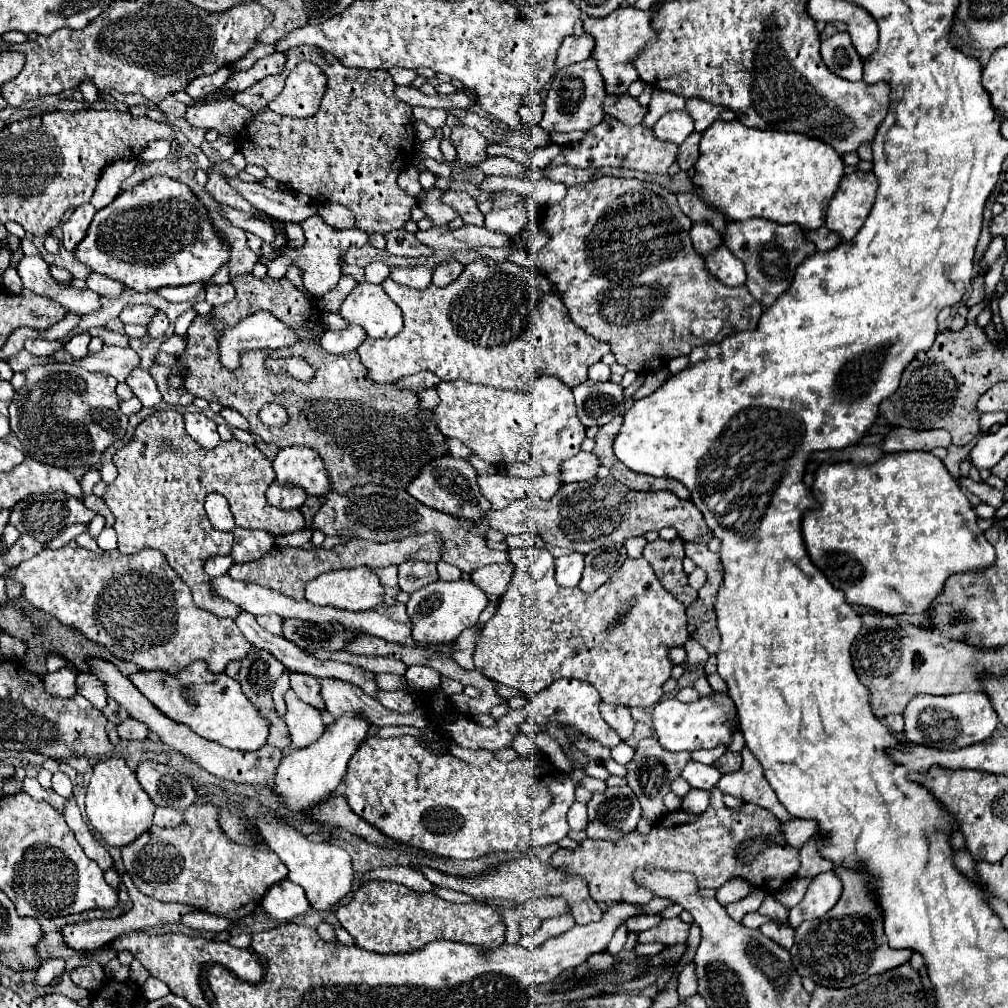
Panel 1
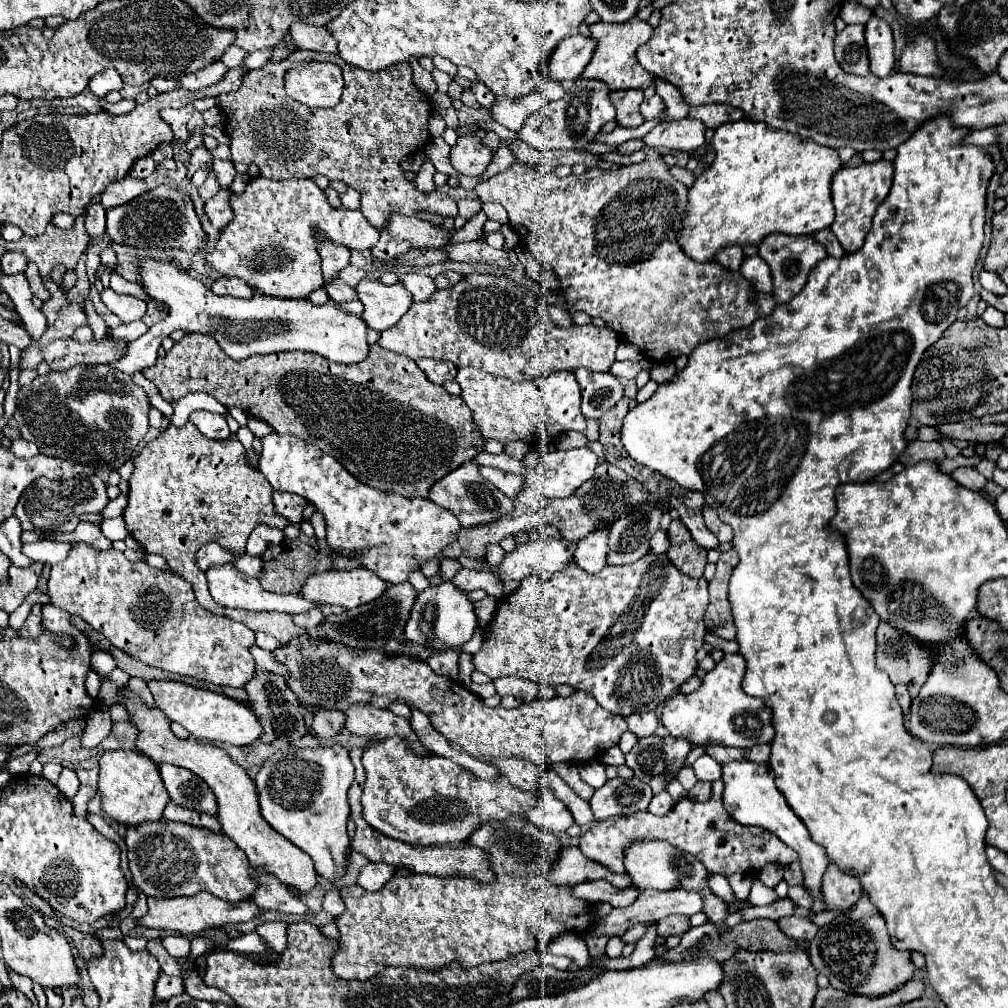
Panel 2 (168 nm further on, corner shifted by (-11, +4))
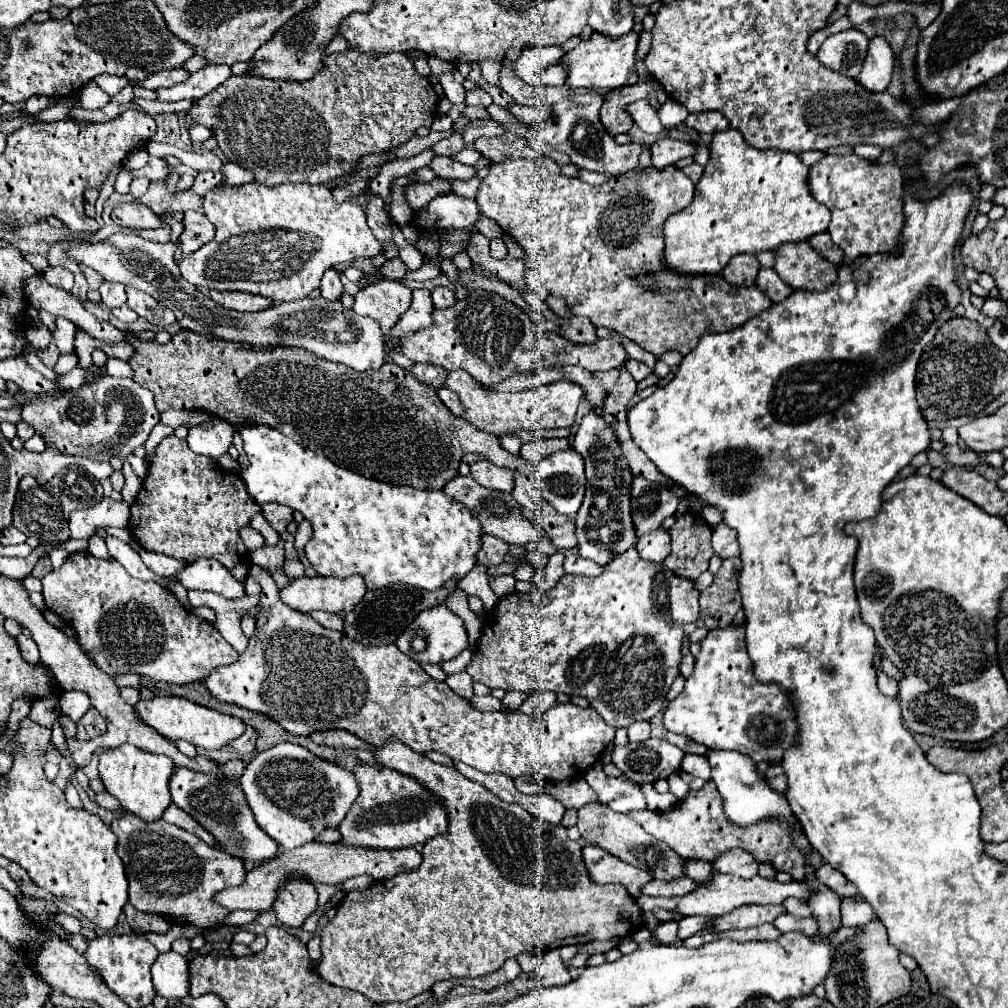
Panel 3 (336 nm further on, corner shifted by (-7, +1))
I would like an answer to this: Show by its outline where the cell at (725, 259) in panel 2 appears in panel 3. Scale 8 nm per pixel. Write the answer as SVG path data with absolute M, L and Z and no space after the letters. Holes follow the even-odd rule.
M739 254L727 264L727 268L723 270L723 278L735 286L753 286L759 268L761 264L755 256Z

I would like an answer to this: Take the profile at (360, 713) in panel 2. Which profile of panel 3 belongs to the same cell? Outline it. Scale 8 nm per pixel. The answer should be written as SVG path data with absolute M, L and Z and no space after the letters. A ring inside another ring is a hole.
M391 738L387 744L383 744L381 748L375 748L375 758L391 768L397 770L399 774L405 774L409 778L415 778L421 786L425 786L427 790L431 790L431 794L439 796L443 800L447 818L449 818L449 826L447 832L443 832L443 836L435 836L431 840L427 840L427 844L423 846L423 862L419 868L409 870L409 872L401 872L393 878L387 880L375 880L369 888L365 890L355 890L355 892L347 892L345 898L339 902L337 906L337 914L335 918L321 930L321 952L323 952L323 960L319 964L319 976L323 976L323 980L327 980L333 986L341 986L341 988L349 988L355 992L361 992L363 996L367 996L371 1002L395 1002L395 1000L409 1000L421 992L427 992L433 988L433 984L441 982L441 980L451 980L451 978L479 978L479 976L487 976L493 974L501 968L501 964L507 958L515 958L521 952L539 952L545 948L561 948L561 946L579 946L579 944L587 944L593 940L611 940L611 938L623 938L629 936L631 932L637 932L643 928L643 910L639 908L637 900L625 892L623 884L605 884L599 886L591 880L585 864L583 864L583 854L581 854L581 844L569 840L567 836L567 828L565 826L553 826L547 824L531 814L527 814L519 804L511 804L511 802L503 802L499 800L495 794L491 794L487 788L483 788L477 782L467 780L461 772L457 772L455 768L447 768L441 764L431 762L425 754L413 752L411 748L407 748L405 744L401 744L399 740Z

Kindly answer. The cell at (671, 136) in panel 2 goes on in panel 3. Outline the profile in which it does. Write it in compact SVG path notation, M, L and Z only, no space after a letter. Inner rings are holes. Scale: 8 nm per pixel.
M661 138L661 140L653 142L649 146L649 150L651 150L653 168L657 168L657 170L673 166L677 160L695 154L695 146L691 142L683 142L683 140L675 140L675 138Z

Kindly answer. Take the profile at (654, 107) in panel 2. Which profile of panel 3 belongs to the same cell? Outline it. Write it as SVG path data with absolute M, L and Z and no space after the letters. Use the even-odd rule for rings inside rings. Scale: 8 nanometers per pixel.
M669 98L665 104L661 104L661 108L657 110L657 114L659 114L661 124L663 124L665 128L673 128L673 126L677 126L677 124L683 124L689 112L687 112L687 108L683 108L679 102L675 102L675 100Z

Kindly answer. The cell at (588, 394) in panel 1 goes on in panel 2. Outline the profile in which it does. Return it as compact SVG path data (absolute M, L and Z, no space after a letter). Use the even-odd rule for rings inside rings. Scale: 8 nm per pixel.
M575 369L575 377L583 393L585 419L601 419L601 413L613 409L623 397L623 385L611 373L595 373L589 369Z

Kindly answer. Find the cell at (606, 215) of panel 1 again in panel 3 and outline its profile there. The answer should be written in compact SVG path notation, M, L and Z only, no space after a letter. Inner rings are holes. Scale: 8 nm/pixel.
M543 156L539 160L519 158L491 164L489 174L479 184L477 204L483 216L495 220L505 234L509 234L525 250L527 262L535 264L539 278L525 278L525 282L540 299L544 300L552 294L563 296L575 316L587 316L595 326L611 328L655 356L661 356L667 350L677 350L685 356L697 346L701 334L739 328L745 320L773 304L757 286L729 286L719 276L683 276L663 266L663 222L669 214L689 206L693 196L695 184L675 166L665 170L637 168L591 188L579 178L563 176L561 166L555 164L553 158ZM639 272L651 272L657 276L659 288L655 294L647 294L643 290L637 278ZM687 304L689 310L685 310L685 324L679 326L677 314Z

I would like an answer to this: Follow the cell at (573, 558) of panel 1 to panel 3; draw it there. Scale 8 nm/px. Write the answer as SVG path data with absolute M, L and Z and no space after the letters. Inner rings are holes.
M587 412L583 416L573 440L573 450L583 456L587 474L585 500L577 512L575 522L575 534L579 540L577 550L589 560L607 564L615 556L623 554L627 548L633 548L637 544L635 524L631 520L631 468L627 468L627 460L623 460L623 452L619 448L619 442L615 440L615 432L611 432L603 416L595 416L595 412Z

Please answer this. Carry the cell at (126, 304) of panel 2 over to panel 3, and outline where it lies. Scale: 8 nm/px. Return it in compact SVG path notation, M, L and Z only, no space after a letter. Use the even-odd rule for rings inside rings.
M103 282L99 286L99 294L101 294L101 300L107 308L119 308L127 302L127 296L125 296L125 286L123 284L113 284L113 282Z

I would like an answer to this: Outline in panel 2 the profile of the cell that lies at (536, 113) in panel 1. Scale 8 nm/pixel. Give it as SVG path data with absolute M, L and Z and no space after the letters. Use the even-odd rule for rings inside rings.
M531 91L529 95L525 95L523 99L517 101L509 101L509 99L497 99L489 111L493 115L493 119L511 129L511 131L519 131L523 119L527 119L531 113L535 113L537 109L541 109L545 105L543 95L539 91Z

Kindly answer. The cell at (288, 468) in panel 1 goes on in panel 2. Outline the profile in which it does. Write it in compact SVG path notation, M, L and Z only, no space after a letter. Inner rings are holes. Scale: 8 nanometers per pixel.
M271 433L263 437L259 471L275 491L301 495L325 515L327 543L333 549L345 555L359 553L357 561L363 567L393 585L407 581L407 575L421 561L435 557L445 545L455 541L455 531L461 527L451 511L429 499L399 497L363 485L335 457L293 435Z

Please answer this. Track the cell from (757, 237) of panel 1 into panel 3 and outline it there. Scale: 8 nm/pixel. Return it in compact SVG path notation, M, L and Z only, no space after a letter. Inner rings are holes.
M809 242L777 248L777 274L795 290L827 290L837 280L837 266L821 258Z

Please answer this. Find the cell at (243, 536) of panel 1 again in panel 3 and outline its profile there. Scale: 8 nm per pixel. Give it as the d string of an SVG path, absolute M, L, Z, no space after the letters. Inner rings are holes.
M243 526L243 528L239 530L239 536L241 536L241 540L243 540L243 544L247 546L249 552L253 552L255 548L261 548L261 546L265 544L263 536L261 536L257 530L249 528L249 526Z

